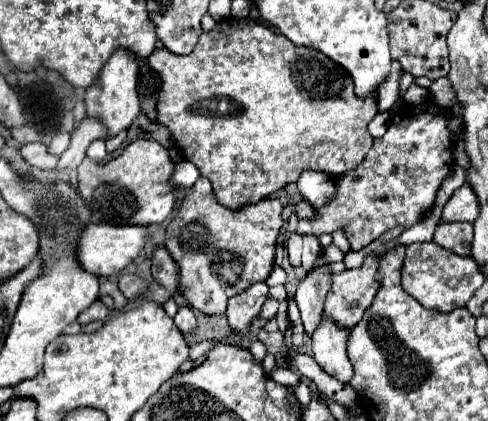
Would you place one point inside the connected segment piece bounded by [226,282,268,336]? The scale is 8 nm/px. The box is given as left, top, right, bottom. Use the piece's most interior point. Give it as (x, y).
(242, 309)

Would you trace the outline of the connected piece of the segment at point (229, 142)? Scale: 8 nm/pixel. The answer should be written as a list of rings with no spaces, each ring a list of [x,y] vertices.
[[[252,18],[218,22],[212,30],[202,32],[188,56],[158,48],[148,56],[148,64],[162,80],[156,104],[158,122],[170,130],[184,158],[212,182],[216,200],[230,210],[256,204],[286,184],[298,182],[304,170],[340,176],[358,168],[372,146],[368,122],[378,112],[376,100],[358,98],[350,74],[322,52],[296,46]]]

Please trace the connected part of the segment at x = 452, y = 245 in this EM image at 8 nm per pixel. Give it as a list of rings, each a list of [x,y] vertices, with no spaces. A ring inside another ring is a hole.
[[[468,222],[438,224],[436,232],[434,232],[434,242],[460,256],[470,256],[472,224],[468,224]]]

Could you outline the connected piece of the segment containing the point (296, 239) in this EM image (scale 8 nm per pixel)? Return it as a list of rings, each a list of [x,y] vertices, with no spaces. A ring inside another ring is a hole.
[[[293,233],[287,243],[288,258],[292,266],[301,265],[302,256],[302,238],[298,234]]]

